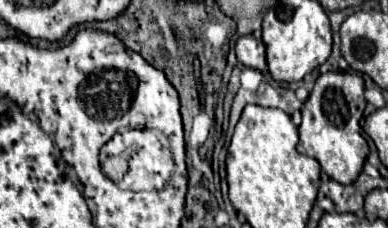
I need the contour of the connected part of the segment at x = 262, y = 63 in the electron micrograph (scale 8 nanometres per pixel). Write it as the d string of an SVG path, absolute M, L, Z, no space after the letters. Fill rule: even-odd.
M252 34L240 36L236 42L236 56L238 62L250 68L256 68L260 72L266 72L266 54L264 54L264 42Z

